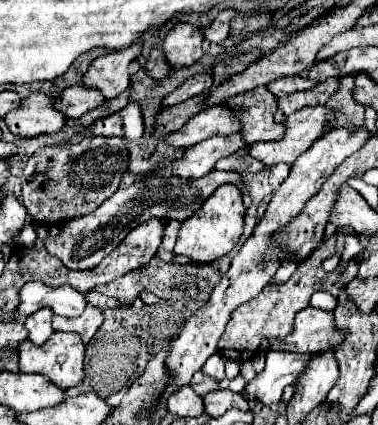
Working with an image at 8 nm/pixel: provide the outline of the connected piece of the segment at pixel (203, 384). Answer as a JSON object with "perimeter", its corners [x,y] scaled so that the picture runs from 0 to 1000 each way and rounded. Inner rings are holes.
{"perimeter":[[[524,873],[524,878],[513,878],[503,911],[508,911],[524,929],[540,929],[540,925],[556,925],[571,918],[577,913],[577,899],[561,896],[561,892],[545,887],[534,873]],[[556,911],[561,911],[561,915],[556,915]]]}

